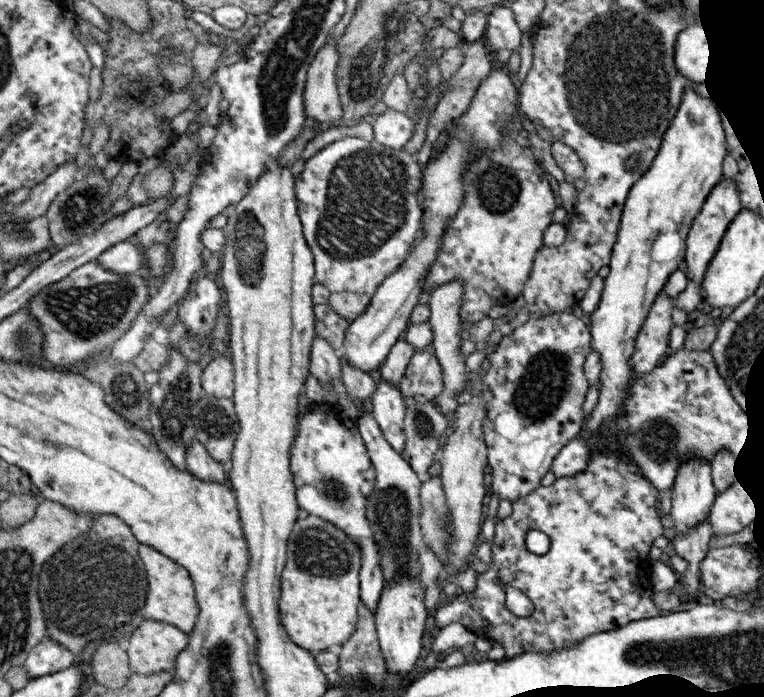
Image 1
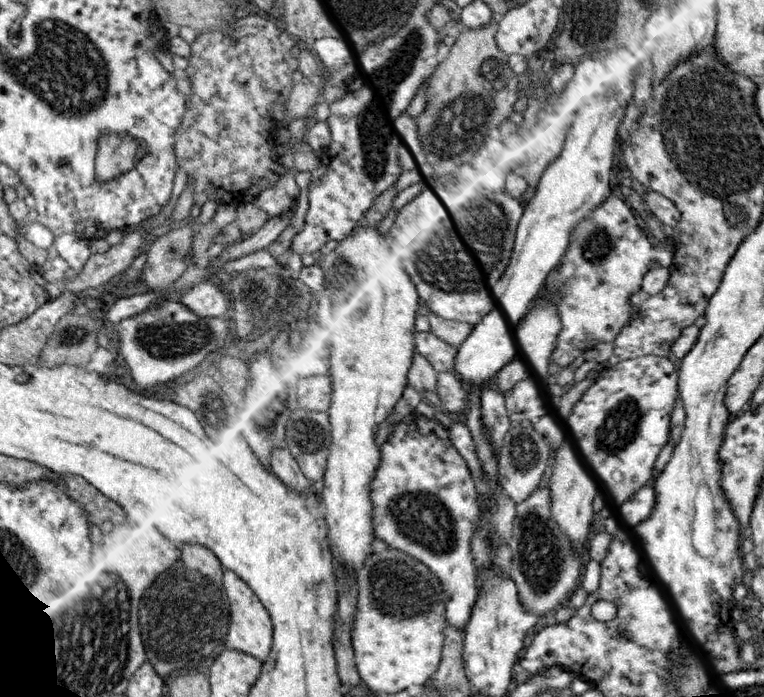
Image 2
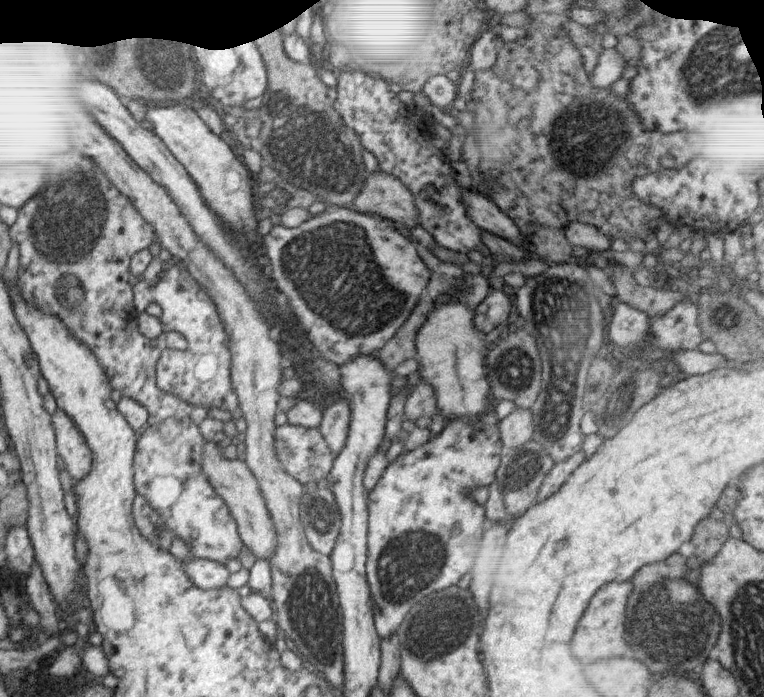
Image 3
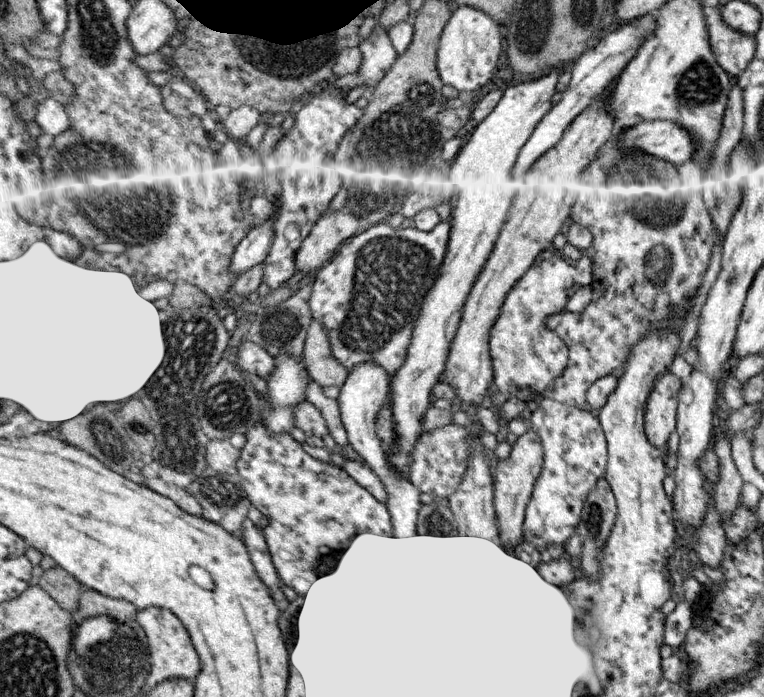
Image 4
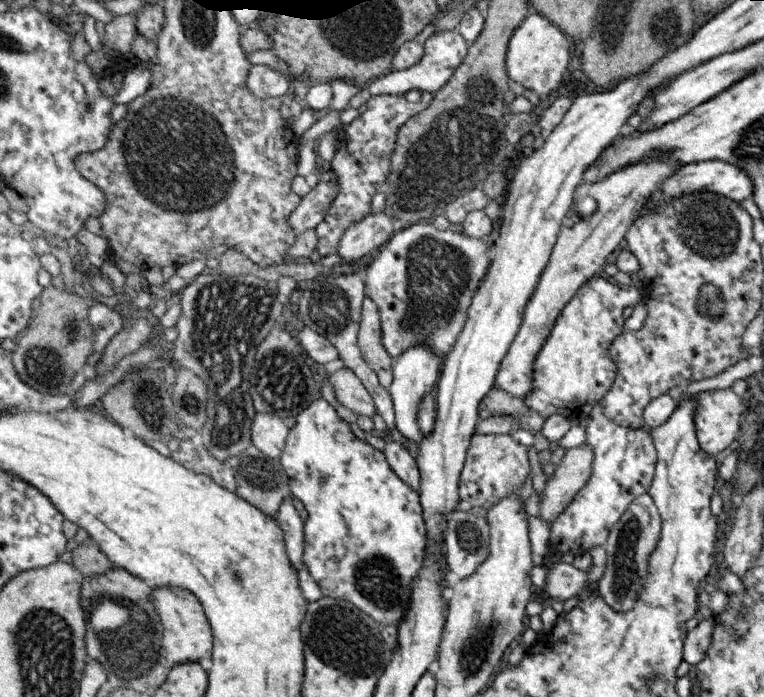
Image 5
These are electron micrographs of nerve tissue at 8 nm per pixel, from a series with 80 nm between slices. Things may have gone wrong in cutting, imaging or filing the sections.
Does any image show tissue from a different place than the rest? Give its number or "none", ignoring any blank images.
none

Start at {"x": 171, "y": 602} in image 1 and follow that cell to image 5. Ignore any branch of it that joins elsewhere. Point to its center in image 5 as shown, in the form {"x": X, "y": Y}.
{"x": 188, "y": 638}

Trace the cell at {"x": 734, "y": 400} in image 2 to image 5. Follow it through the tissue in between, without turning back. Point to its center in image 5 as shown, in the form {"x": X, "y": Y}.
{"x": 716, "y": 415}

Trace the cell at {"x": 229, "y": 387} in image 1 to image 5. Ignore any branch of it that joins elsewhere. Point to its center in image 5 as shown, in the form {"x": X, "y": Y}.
{"x": 270, "y": 434}

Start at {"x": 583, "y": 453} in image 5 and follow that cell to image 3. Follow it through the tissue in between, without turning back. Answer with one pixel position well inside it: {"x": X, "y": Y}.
{"x": 233, "y": 481}

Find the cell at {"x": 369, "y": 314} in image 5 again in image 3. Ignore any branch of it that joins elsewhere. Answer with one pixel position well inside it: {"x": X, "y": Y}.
{"x": 397, "y": 348}

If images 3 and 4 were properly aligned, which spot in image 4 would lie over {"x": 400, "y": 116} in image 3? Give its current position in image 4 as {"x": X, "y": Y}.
{"x": 291, "y": 140}

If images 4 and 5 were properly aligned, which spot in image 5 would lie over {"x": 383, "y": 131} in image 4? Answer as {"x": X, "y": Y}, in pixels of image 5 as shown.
{"x": 447, "y": 125}

